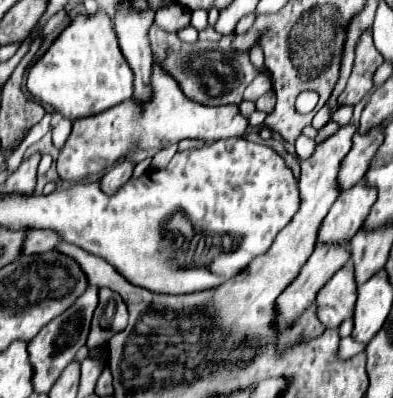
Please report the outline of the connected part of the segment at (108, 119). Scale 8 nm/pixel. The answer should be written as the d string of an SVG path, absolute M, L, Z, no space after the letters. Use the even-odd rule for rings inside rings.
M155 61L151 71L151 101L137 103L137 99L129 99L103 113L75 119L73 131L59 153L57 173L61 175L61 179L77 183L89 175L107 171L109 167L113 167L113 163L117 163L133 149L163 149L179 143L185 137L197 137L205 141L217 141L237 135L241 137L245 127L247 119L241 115L237 105L209 107L187 99L179 83Z

